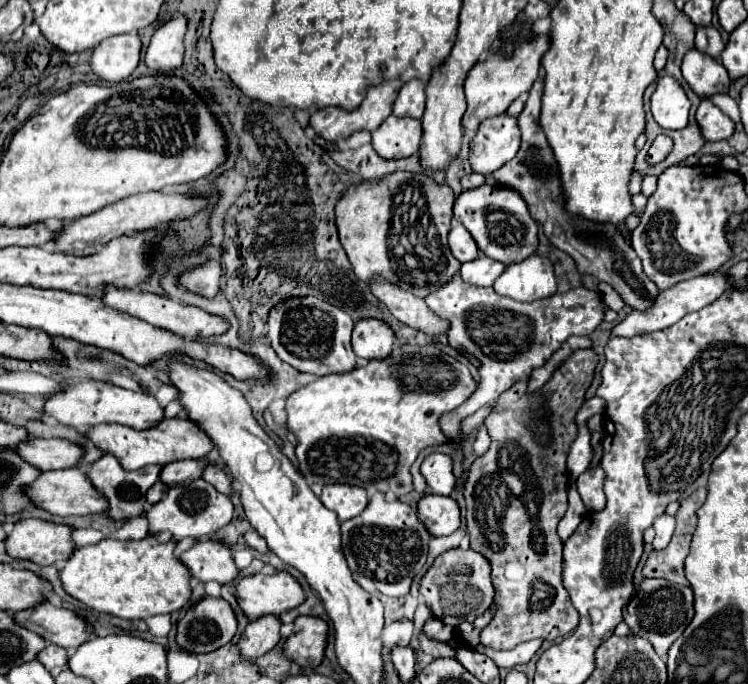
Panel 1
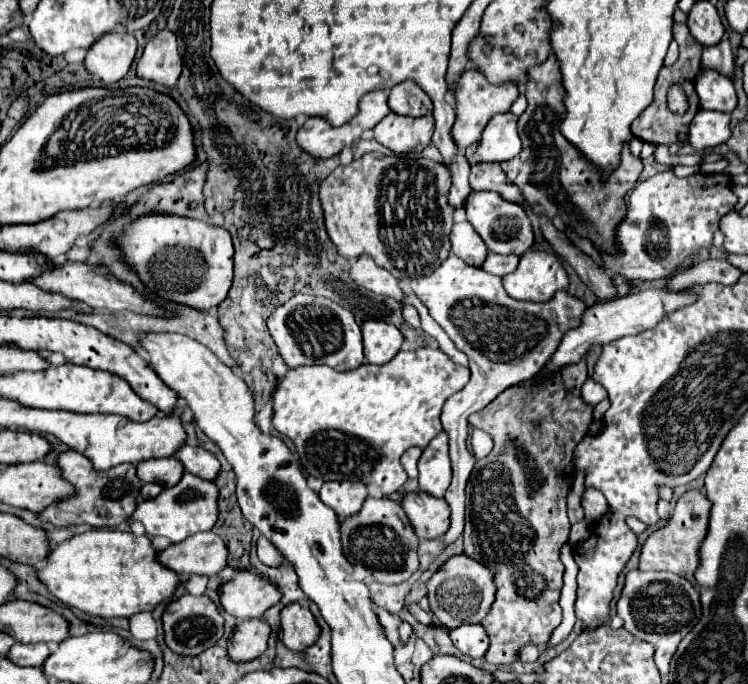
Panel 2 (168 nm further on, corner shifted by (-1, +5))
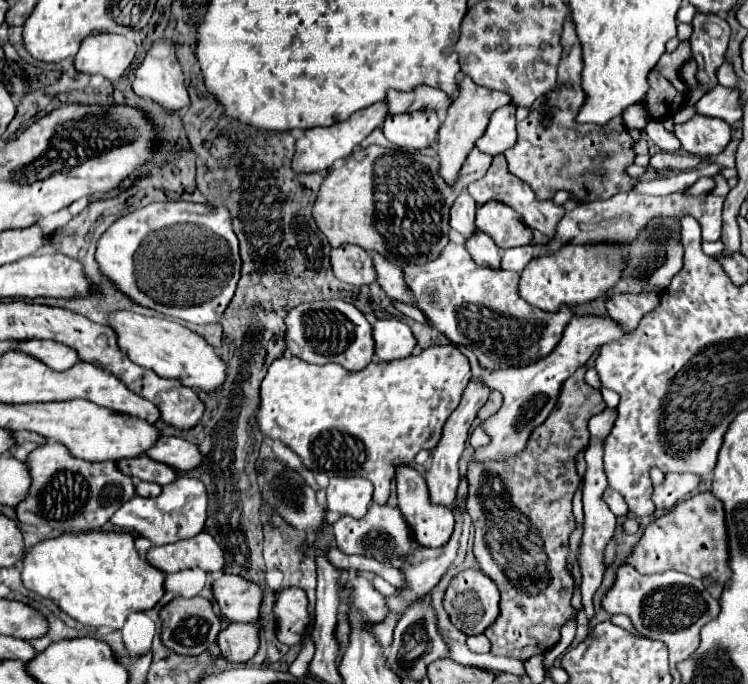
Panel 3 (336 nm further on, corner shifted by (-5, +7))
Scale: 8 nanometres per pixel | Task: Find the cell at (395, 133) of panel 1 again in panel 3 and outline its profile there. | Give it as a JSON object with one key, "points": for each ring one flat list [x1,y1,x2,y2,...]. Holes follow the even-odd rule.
{"points":[[430,109,388,115,384,121,384,135,390,143,402,149,426,149,438,137,438,115]]}

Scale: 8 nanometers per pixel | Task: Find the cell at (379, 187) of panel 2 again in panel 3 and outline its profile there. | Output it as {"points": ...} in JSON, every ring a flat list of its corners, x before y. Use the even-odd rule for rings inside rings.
{"points":[[370,145,352,153,342,167,328,173,314,203,314,219,332,247,352,243,366,251,380,253,398,267,404,263,422,265,436,259,450,241,448,215,458,191,480,179,490,163,492,157,474,147,458,179,450,185,438,175,436,157]]}

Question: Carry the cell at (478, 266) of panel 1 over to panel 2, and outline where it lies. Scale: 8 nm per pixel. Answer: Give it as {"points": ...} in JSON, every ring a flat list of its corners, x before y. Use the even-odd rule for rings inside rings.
{"points":[[488,253,482,269,486,273,492,273,492,275,498,275,498,277,504,277,508,273,512,273,516,267,518,267,518,257,516,255,510,255,510,257,498,257,498,253]]}

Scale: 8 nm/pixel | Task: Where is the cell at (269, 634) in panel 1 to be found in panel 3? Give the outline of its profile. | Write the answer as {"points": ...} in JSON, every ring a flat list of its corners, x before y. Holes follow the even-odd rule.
{"points":[[230,623,218,635,218,647,226,661,244,663,260,647,260,629,254,623]]}

